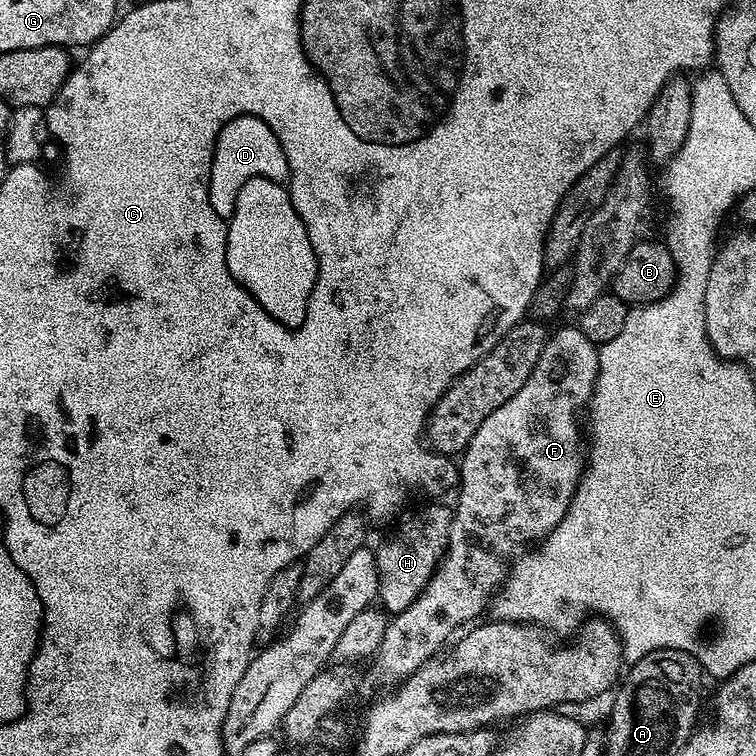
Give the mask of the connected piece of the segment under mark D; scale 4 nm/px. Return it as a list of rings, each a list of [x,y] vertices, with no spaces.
[[[239,116],[229,122],[218,134],[212,160],[216,163],[216,168],[210,168],[210,186],[214,186],[212,197],[214,202],[218,202],[222,206],[226,206],[232,199],[238,198],[238,190],[242,190],[242,186],[246,186],[246,182],[250,182],[250,178],[270,178],[270,182],[284,184],[290,177],[290,162],[286,158],[286,150],[282,150],[282,142],[278,142],[278,138],[269,124],[265,120],[259,120],[256,116]]]

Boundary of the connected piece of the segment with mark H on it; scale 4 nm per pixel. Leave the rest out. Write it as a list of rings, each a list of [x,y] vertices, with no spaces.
[[[428,502],[423,506],[425,508],[418,509],[409,520],[402,521],[400,529],[389,540],[382,541],[380,548],[377,547],[375,549],[376,569],[380,575],[378,600],[382,605],[383,611],[389,614],[406,610],[415,602],[418,596],[422,594],[422,590],[430,582],[430,578],[436,573],[437,568],[440,567],[440,560],[444,557],[444,551],[448,548],[453,509],[449,505],[447,508],[444,502]]]

